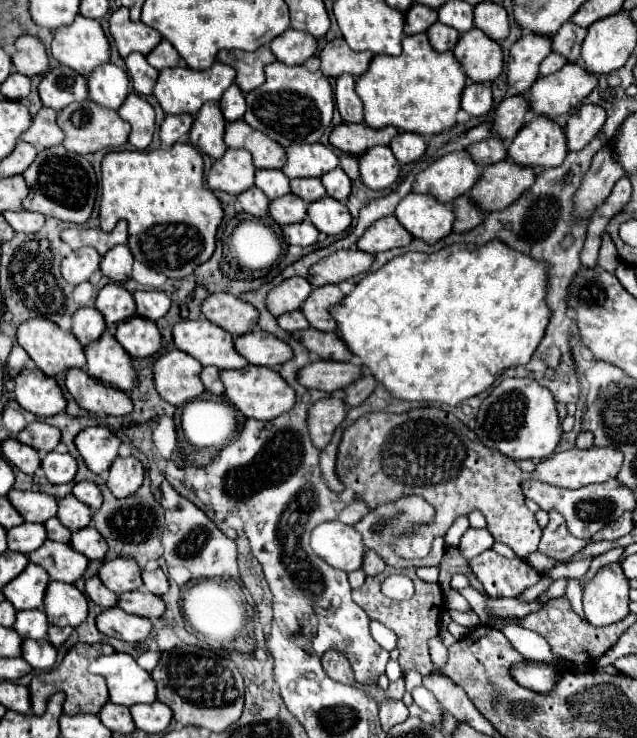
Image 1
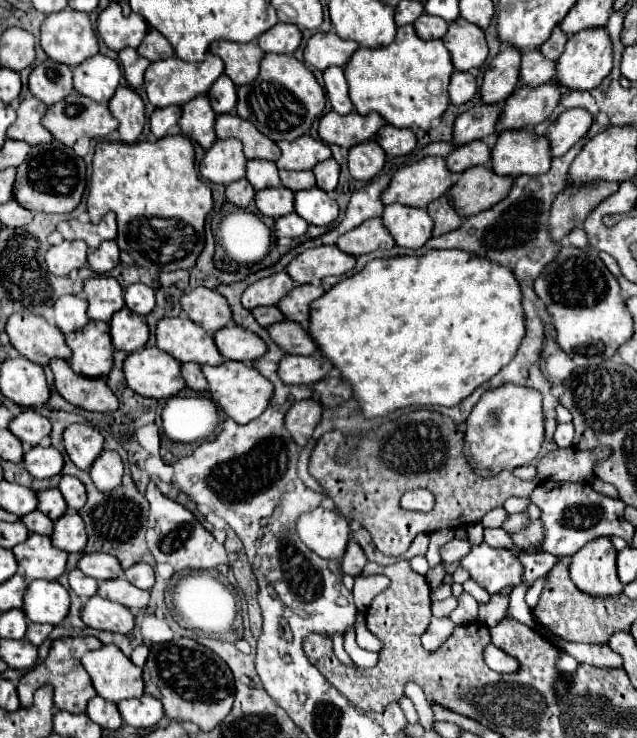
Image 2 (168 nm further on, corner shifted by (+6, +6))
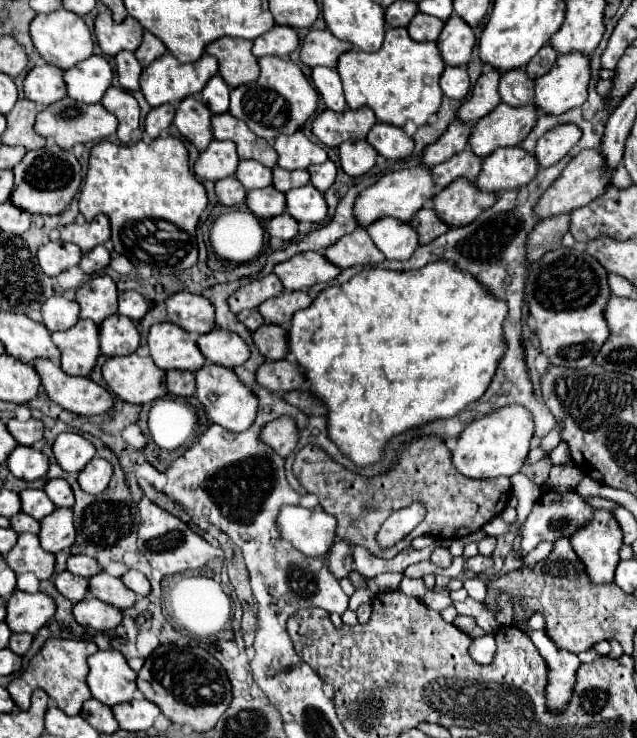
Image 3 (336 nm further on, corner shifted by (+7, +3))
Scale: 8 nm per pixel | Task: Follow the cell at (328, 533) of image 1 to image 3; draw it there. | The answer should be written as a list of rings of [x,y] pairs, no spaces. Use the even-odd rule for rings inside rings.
[[[283,506],[279,514],[281,536],[297,550],[313,558],[325,558],[335,542],[337,522],[323,510]]]

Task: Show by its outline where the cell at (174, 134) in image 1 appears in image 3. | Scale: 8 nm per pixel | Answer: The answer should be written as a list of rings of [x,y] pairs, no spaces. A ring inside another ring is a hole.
[[[165,104],[165,106],[153,108],[145,118],[145,132],[151,138],[157,138],[163,130],[169,128],[169,124],[173,122],[173,114],[175,114],[175,106],[173,104]]]

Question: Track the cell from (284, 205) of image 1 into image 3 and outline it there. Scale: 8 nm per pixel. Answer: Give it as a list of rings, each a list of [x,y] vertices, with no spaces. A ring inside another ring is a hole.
[[[265,188],[265,190],[249,190],[247,198],[245,198],[249,210],[263,220],[269,220],[273,216],[279,216],[287,210],[287,202],[285,202],[285,194],[281,194],[275,188]]]

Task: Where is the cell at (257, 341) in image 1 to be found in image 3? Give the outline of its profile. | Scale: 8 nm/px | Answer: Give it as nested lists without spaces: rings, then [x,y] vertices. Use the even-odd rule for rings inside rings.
[[[221,328],[203,334],[197,340],[197,346],[209,362],[225,366],[225,368],[241,366],[251,354],[247,342],[239,334],[221,330]]]

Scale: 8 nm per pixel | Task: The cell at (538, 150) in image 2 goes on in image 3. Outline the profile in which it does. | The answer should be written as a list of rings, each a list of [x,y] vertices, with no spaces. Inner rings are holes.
[[[521,146],[499,148],[483,160],[477,186],[487,192],[503,192],[529,184],[539,172],[539,162]]]

